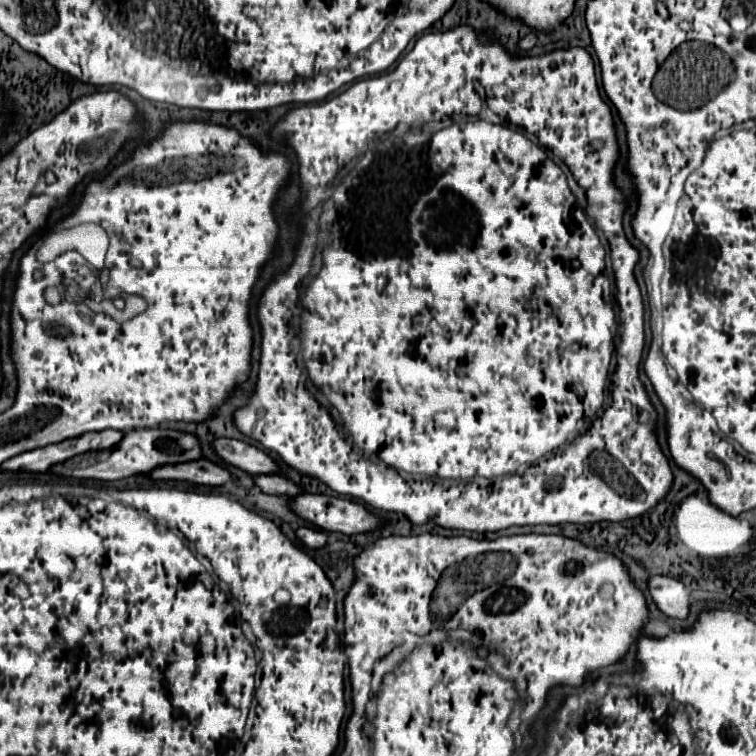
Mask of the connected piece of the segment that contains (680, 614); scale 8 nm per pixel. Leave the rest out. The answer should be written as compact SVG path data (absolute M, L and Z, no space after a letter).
M651 577L649 579L649 591L653 601L659 605L659 609L675 619L687 619L691 611L689 591L687 587L673 577Z

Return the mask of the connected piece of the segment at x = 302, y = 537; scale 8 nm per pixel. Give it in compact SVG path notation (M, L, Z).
M299 527L299 529L295 531L295 537L297 537L305 547L309 547L309 549L319 549L319 547L323 547L325 541L327 541L325 533L319 531L319 529L313 529L313 527Z

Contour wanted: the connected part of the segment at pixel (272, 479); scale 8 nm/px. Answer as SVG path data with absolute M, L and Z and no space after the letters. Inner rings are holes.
M253 475L253 481L263 493L285 495L285 497L293 497L293 495L301 493L301 489L295 483L279 477L279 475Z

